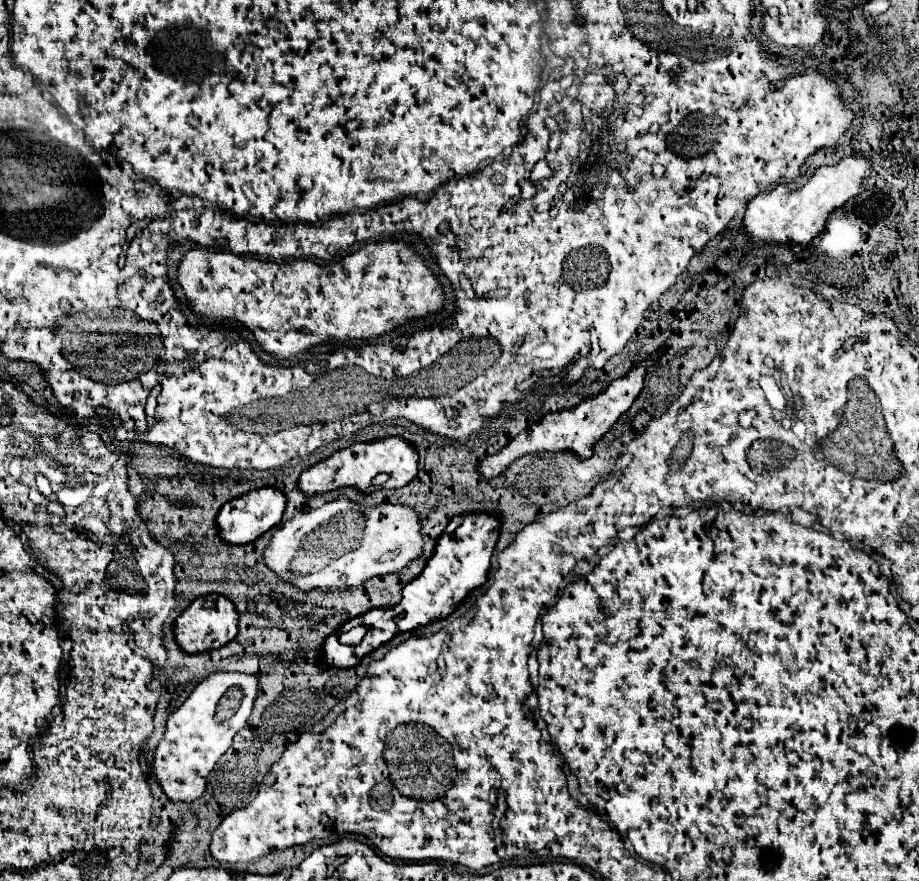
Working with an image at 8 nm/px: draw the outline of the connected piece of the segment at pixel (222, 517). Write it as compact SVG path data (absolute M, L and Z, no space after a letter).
M257 488L239 498L229 500L217 516L221 538L229 544L247 544L257 540L261 534L265 534L267 530L275 528L281 522L285 504L287 504L287 496L279 488Z

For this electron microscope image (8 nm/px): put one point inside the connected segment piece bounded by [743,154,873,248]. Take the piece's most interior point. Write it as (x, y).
(794, 217)

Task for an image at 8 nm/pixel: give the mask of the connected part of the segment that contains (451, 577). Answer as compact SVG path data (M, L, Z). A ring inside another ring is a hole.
M467 512L467 516L453 516L445 532L441 534L435 554L429 558L427 566L423 568L421 576L417 576L413 582L409 582L403 588L403 600L393 608L377 608L363 616L347 620L337 634L331 634L323 644L321 664L323 666L335 666L335 668L351 668L361 662L361 658L375 648L379 648L383 642L391 640L397 632L415 630L419 626L425 626L433 620L445 618L453 612L453 608L465 598L465 594L477 586L481 586L487 580L489 568L491 568L491 554L497 544L501 530L501 520L497 516L485 516L485 512ZM353 626L371 626L373 630L361 640L357 646L343 646L339 642L341 632L349 632Z

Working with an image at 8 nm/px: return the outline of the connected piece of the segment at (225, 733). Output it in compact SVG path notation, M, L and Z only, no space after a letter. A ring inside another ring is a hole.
M215 672L213 676L207 676L203 682L195 686L195 690L189 694L189 698L167 718L167 732L163 740L159 742L155 750L155 776L161 784L163 792L169 796L169 800L177 802L193 802L197 800L207 786L207 774L217 764L219 756L231 746L233 736L245 726L253 704L257 700L259 692L259 676L257 674L245 674L245 672ZM231 688L239 688L245 696L237 708L237 712L227 718L217 718L217 708L223 698L223 694Z

